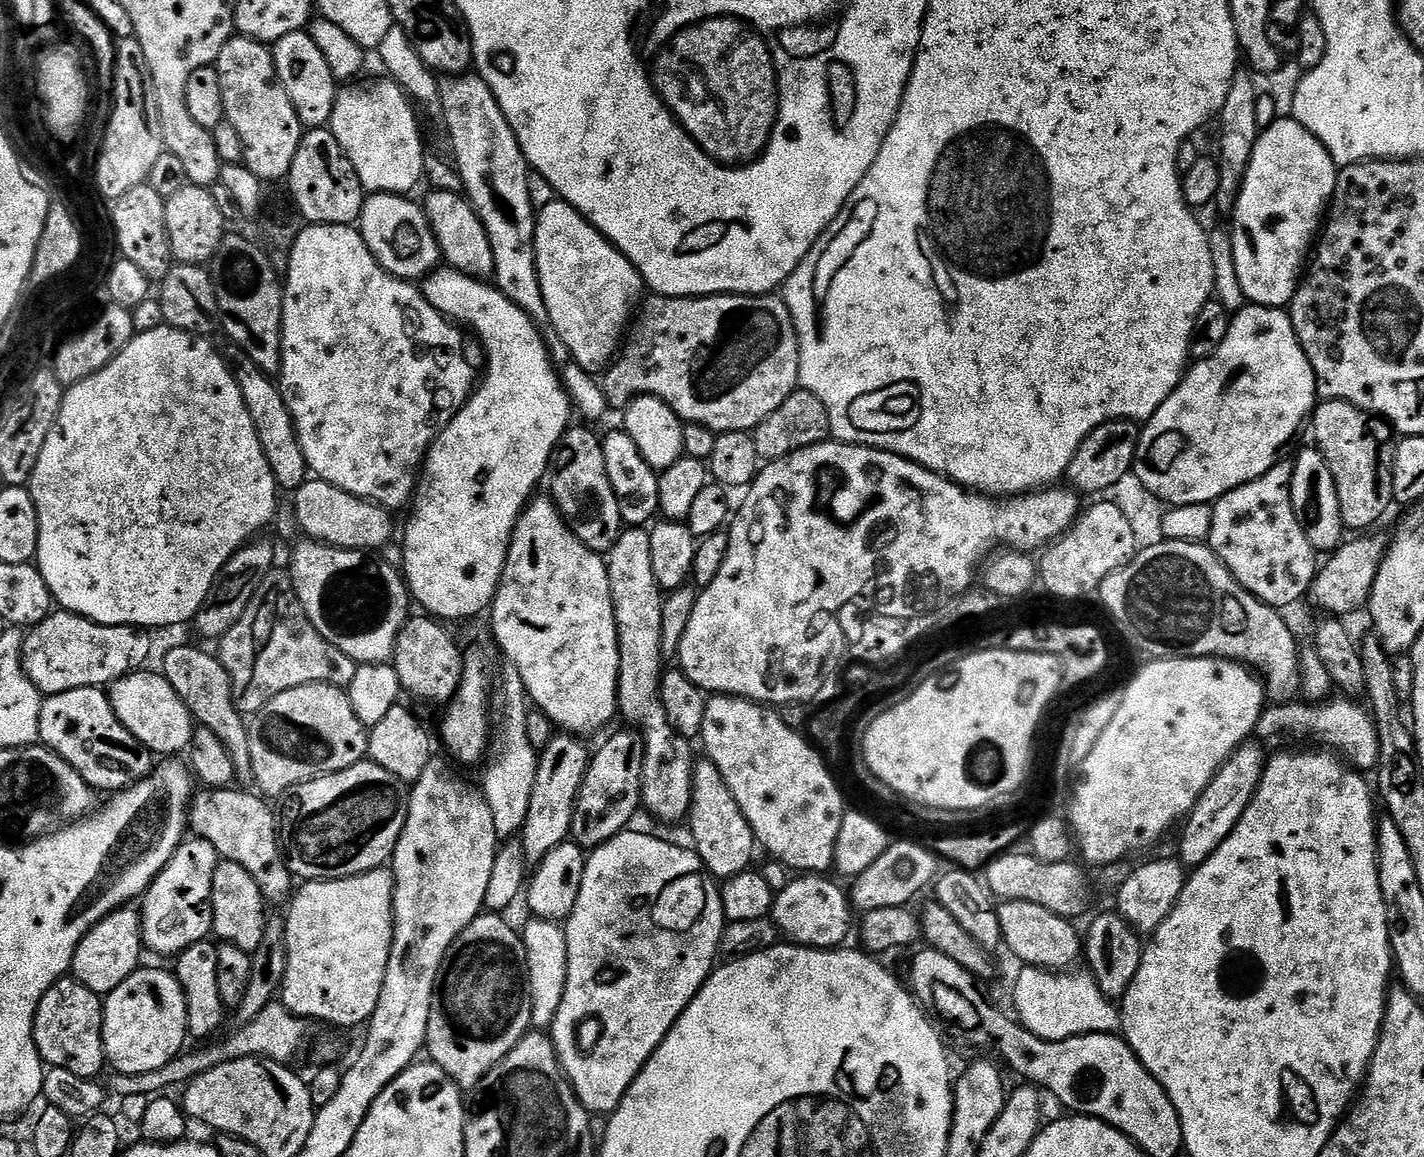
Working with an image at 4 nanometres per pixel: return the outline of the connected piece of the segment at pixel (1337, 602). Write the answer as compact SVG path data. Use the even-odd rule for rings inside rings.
M1368 534L1361 540L1349 539L1341 543L1335 552L1327 557L1328 560L1319 565L1316 577L1312 580L1310 600L1320 608L1325 608L1325 613L1336 618L1348 618L1351 612L1367 609L1368 599L1374 586L1374 578L1384 560L1386 551L1385 541L1371 540Z

